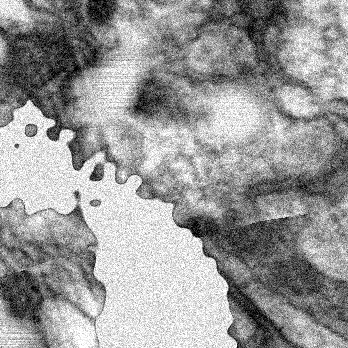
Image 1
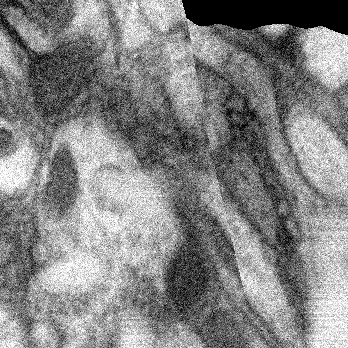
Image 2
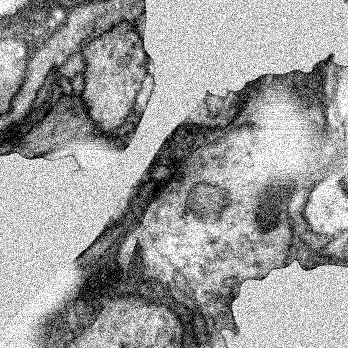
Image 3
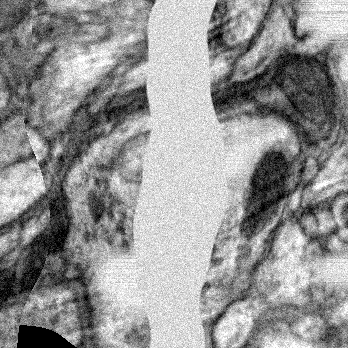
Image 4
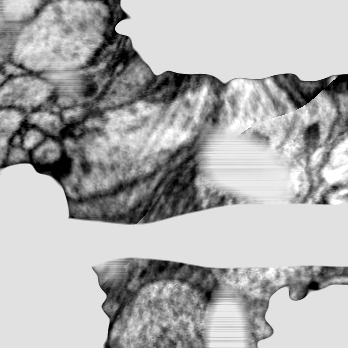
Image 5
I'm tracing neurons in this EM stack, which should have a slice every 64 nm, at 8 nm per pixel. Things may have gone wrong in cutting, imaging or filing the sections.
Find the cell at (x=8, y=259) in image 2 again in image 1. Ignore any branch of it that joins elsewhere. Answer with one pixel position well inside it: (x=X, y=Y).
(x=224, y=48)

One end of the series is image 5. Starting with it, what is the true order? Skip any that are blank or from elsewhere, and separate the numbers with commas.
5, 3, 2, 1, 4

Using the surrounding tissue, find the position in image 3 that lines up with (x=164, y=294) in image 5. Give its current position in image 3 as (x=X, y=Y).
(x=122, y=305)

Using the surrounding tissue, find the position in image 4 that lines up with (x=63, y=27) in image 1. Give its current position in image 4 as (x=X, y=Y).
(x=342, y=115)

